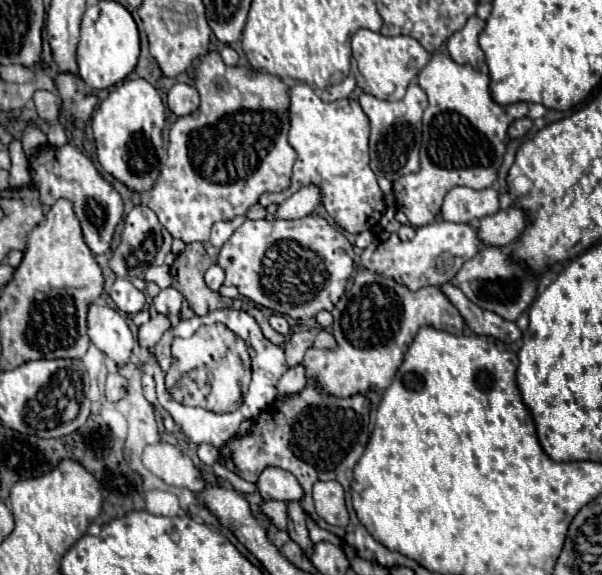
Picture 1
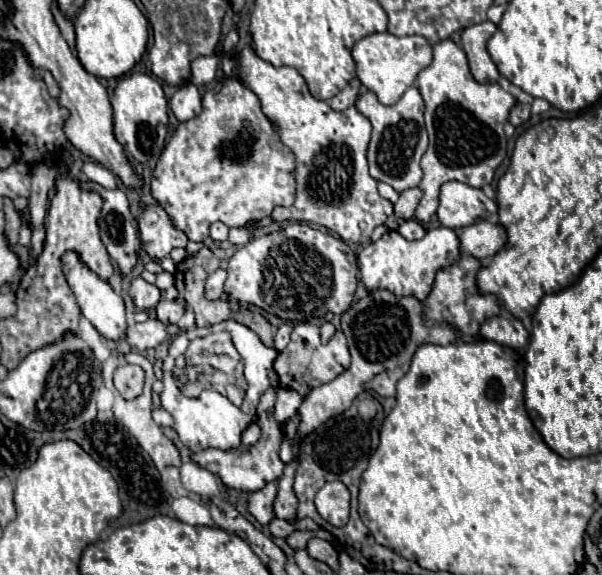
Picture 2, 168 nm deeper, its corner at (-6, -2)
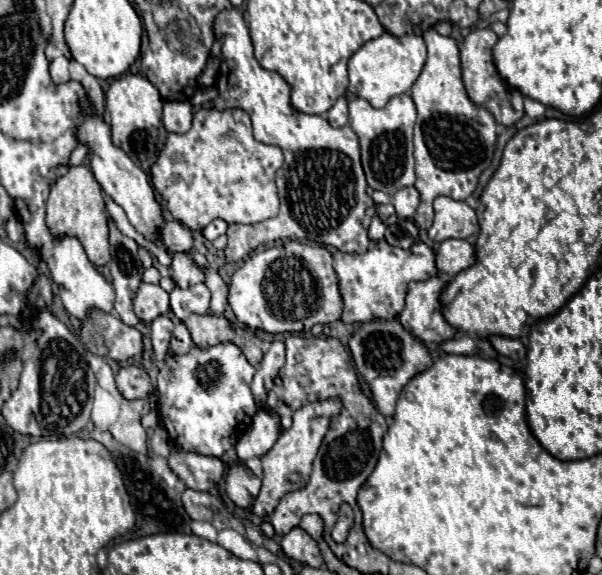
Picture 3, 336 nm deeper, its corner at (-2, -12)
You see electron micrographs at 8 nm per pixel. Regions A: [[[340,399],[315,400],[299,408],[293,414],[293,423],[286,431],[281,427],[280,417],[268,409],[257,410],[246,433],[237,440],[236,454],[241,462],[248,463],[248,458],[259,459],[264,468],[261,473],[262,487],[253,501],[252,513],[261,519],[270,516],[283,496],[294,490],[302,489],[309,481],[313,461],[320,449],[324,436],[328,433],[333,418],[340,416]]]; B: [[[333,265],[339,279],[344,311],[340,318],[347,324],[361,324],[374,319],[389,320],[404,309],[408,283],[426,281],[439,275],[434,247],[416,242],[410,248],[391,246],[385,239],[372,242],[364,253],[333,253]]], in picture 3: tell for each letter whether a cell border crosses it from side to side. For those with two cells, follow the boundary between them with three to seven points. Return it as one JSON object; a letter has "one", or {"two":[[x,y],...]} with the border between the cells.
{"A":{"two":[[283,431],[272,447],[259,459]]},"B":"one"}

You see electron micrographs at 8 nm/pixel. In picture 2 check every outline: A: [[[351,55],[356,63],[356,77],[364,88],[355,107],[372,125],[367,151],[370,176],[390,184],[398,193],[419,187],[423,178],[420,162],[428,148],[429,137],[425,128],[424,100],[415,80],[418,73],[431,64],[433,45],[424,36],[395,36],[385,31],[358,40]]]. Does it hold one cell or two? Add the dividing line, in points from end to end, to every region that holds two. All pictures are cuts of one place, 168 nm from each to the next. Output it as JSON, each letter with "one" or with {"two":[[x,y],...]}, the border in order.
{"A":{"two":[[414,84],[396,101],[390,104],[381,103],[371,91],[364,90]]}}

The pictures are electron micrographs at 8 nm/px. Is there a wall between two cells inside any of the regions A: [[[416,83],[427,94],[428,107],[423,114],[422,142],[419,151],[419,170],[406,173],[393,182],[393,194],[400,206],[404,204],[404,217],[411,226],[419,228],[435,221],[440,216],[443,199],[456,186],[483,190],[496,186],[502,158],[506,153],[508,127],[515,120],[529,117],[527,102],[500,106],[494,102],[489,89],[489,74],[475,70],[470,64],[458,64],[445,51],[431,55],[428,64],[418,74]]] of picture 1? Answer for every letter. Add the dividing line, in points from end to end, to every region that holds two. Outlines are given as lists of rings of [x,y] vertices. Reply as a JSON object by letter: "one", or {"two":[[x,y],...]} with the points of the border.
{"A":"one"}

